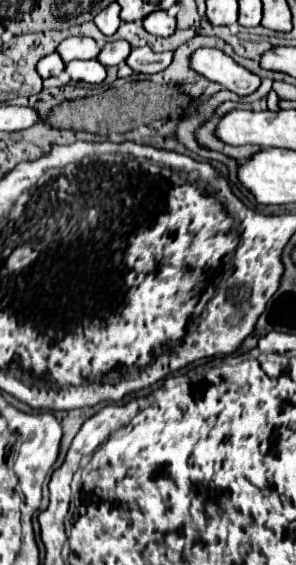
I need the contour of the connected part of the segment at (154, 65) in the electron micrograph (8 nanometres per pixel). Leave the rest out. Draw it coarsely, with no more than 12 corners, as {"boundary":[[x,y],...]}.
{"boundary":[[151,47],[133,49],[127,65],[135,73],[163,71],[173,51]]}

